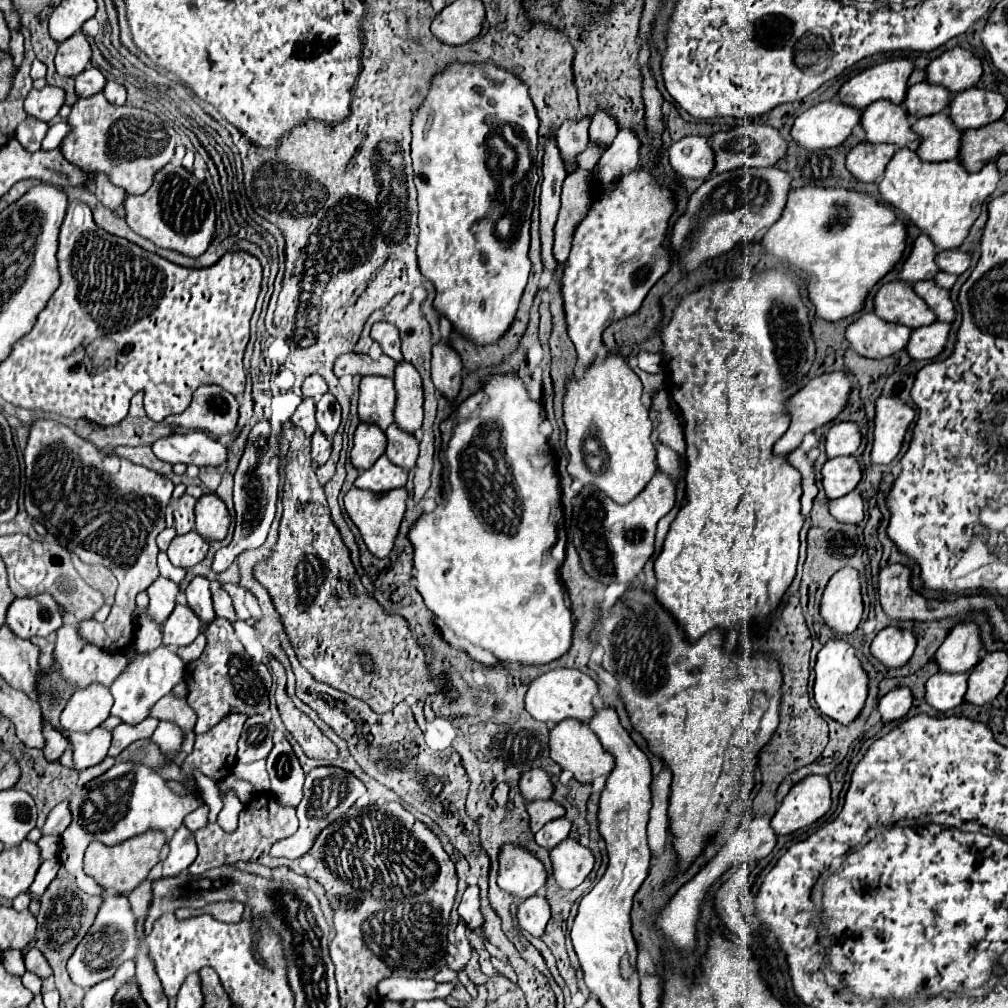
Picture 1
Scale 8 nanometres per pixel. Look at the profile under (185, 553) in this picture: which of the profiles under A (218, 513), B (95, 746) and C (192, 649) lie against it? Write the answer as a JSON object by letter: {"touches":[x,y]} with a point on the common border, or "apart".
{"A":{"touches":[201,535]},"B":"apart","C":"apart"}

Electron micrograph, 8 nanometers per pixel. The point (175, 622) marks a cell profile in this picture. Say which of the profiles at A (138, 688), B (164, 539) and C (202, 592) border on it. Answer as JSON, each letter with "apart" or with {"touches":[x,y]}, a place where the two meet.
{"A":{"touches":[168,647]},"B":"apart","C":{"touches":[195,614]}}

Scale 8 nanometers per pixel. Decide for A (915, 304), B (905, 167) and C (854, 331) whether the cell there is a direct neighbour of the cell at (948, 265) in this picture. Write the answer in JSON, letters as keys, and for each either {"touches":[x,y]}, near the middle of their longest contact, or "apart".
{"A":"apart","B":{"touches":[952,248]},"C":"apart"}

